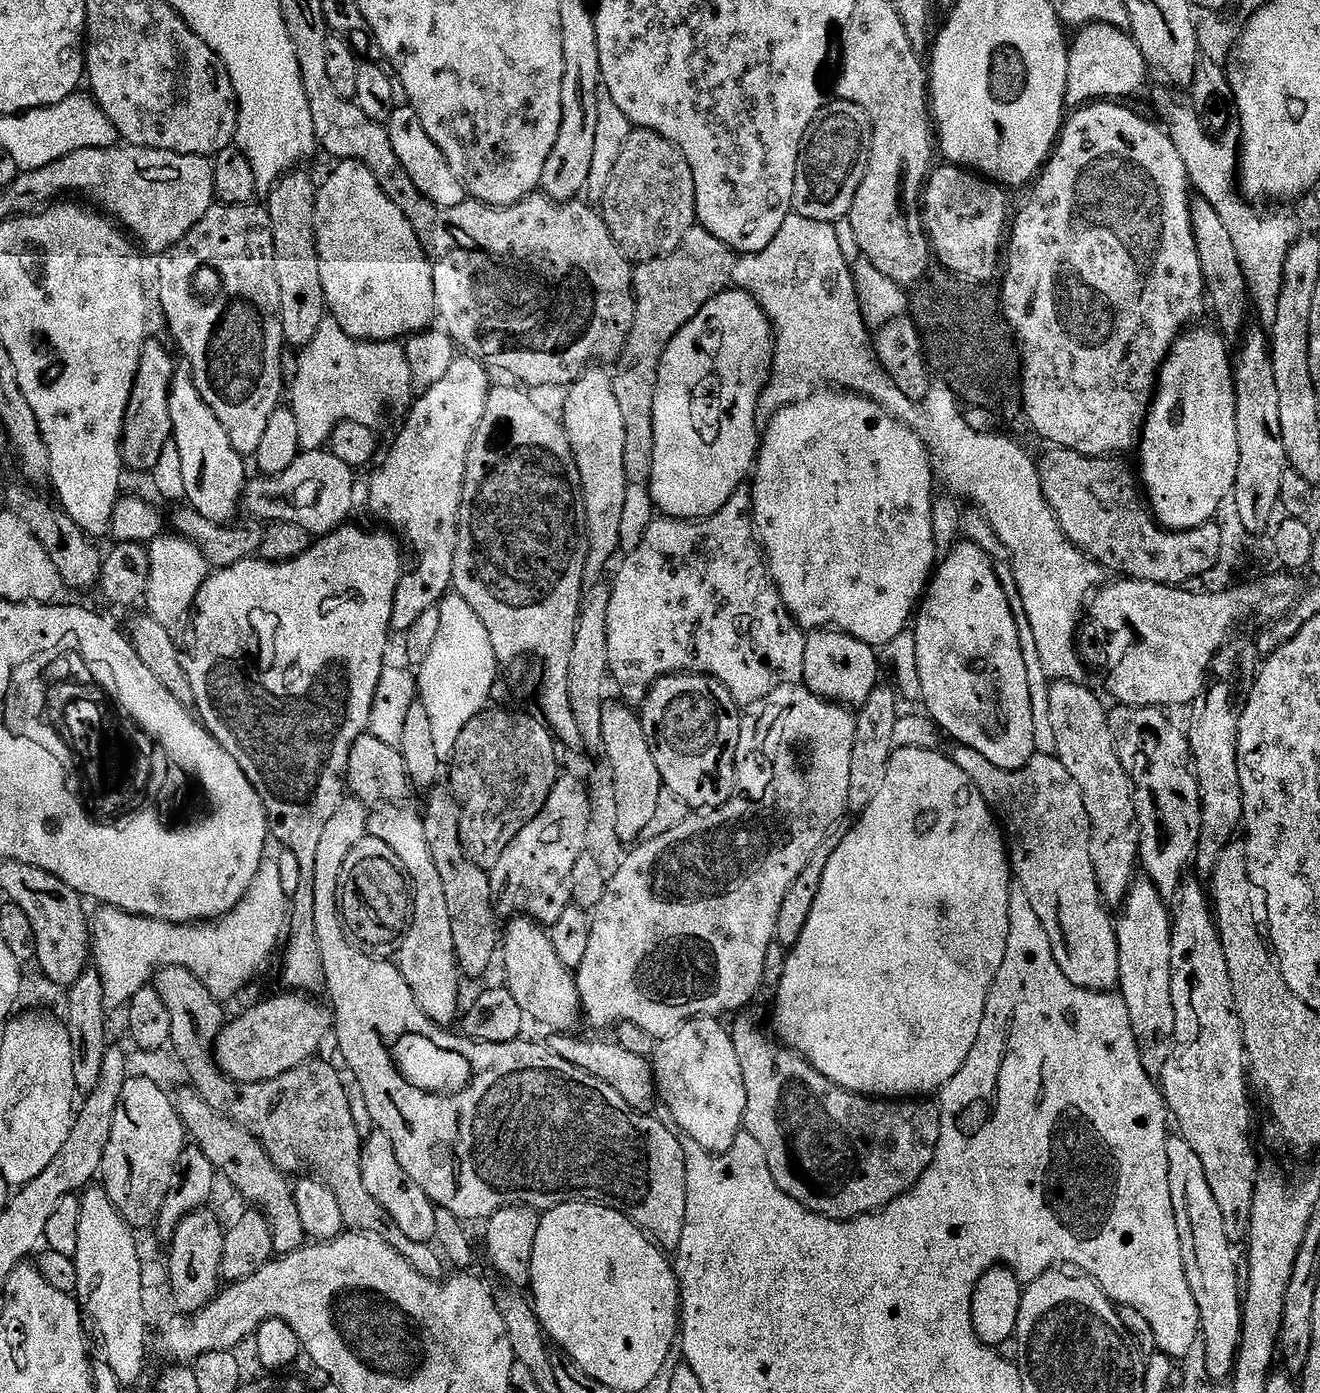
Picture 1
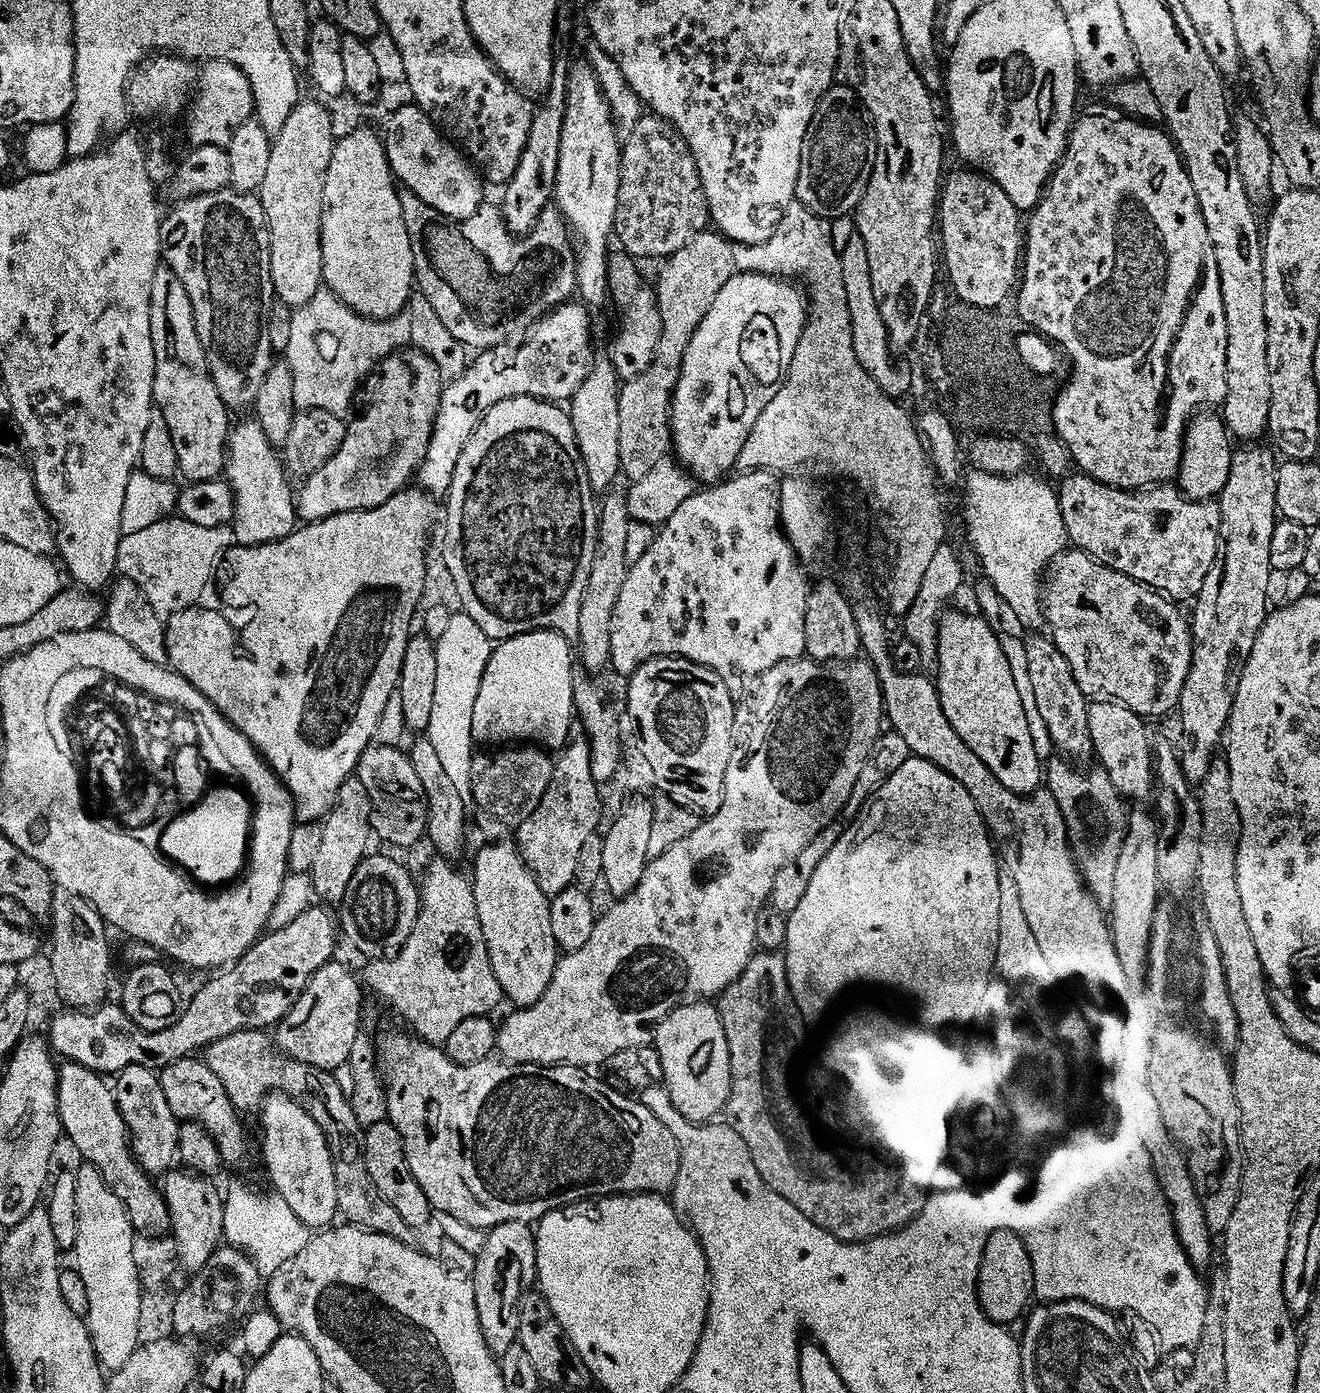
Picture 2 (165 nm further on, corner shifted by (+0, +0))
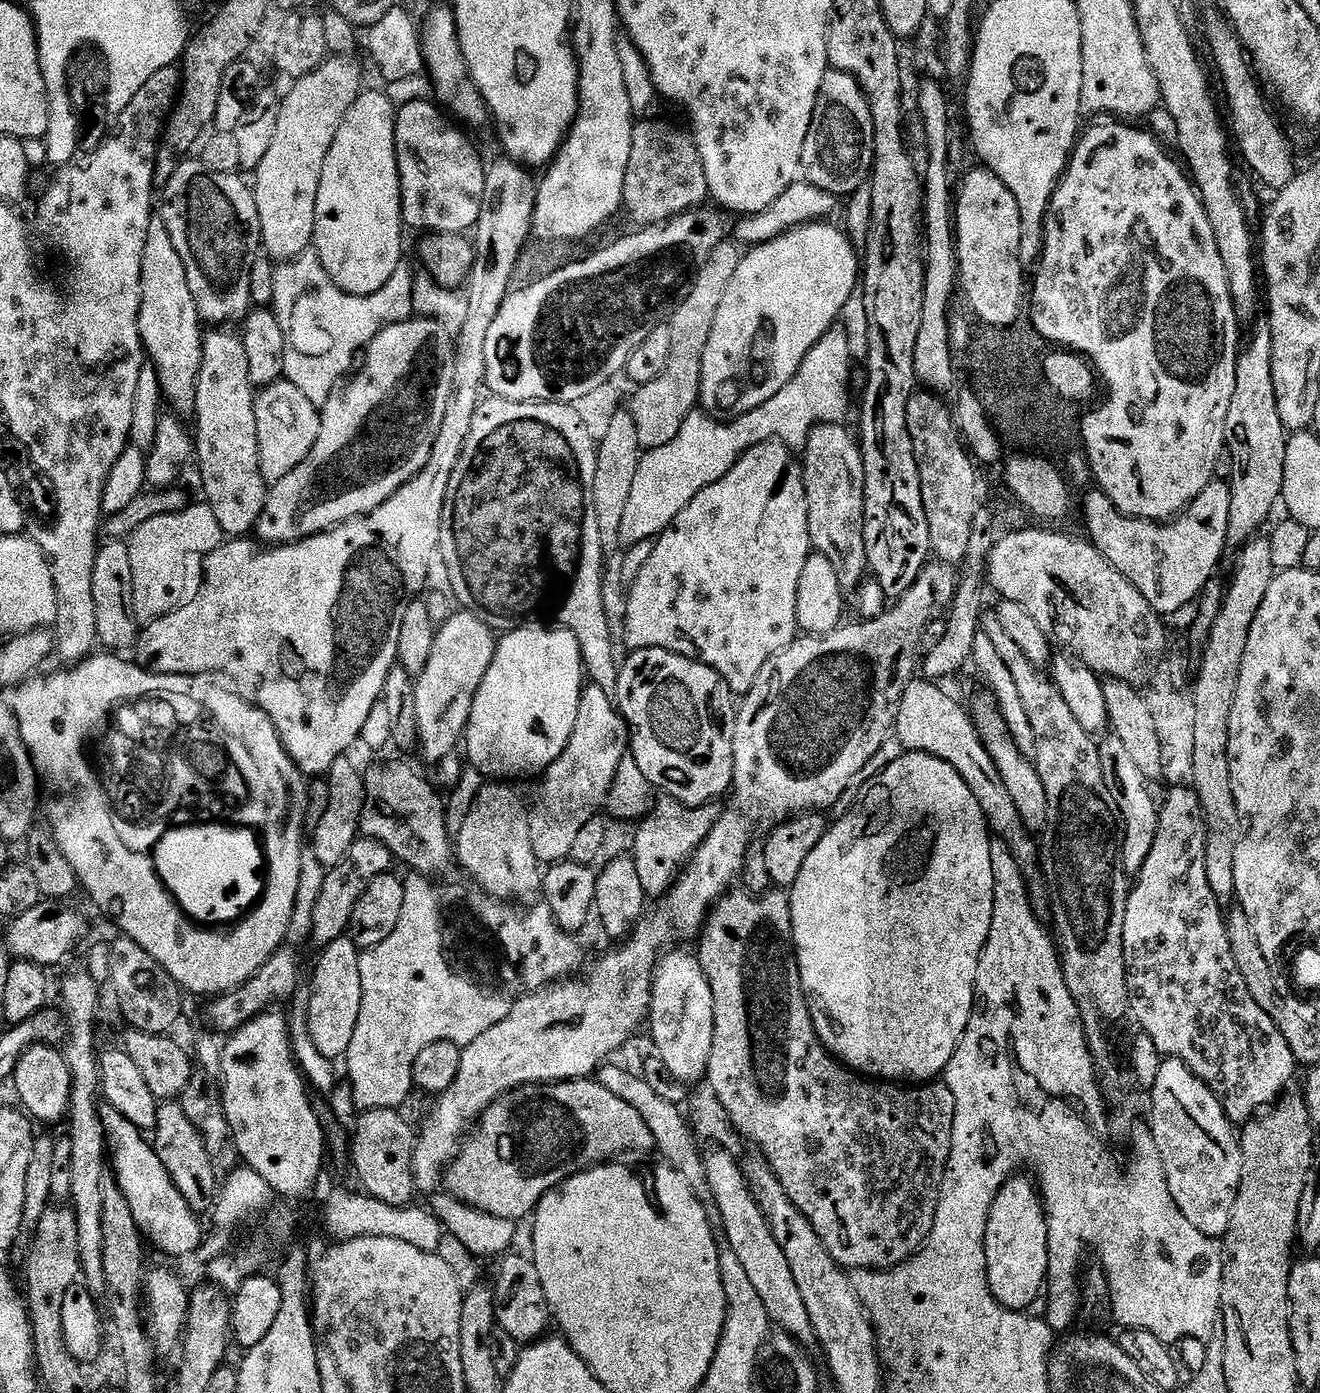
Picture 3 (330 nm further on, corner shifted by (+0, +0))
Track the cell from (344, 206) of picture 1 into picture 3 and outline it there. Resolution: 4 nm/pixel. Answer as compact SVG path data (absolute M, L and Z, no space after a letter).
M361 91L360 96L354 102L354 106L348 108L348 113L342 122L342 126L338 126L338 134L334 138L334 142L330 146L330 154L326 154L326 162L322 166L322 182L318 186L316 221L314 222L314 251L319 256L328 277L343 292L349 292L352 296L372 296L378 290L382 290L382 286L386 286L386 282L390 282L394 270L398 270L398 266L402 263L400 247L404 244L405 229L402 227L402 217L400 215L400 171L396 161L397 111L398 108L387 99L383 91Z

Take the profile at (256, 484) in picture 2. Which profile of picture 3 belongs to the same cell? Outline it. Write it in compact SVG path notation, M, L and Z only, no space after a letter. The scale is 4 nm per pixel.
M232 330L203 333L202 366L196 383L194 460L200 463L203 499L214 510L225 537L244 538L255 529L266 506L269 485L260 469L258 426L254 418L257 393L246 362L246 346Z

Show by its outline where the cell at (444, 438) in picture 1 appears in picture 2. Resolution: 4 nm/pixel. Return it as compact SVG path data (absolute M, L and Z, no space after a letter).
M569 302L540 317L513 352L484 350L461 376L445 387L428 453L418 469L419 487L429 497L447 497L458 458L485 414L500 400L529 396L545 402L568 402L576 395L594 363L593 313L580 302Z

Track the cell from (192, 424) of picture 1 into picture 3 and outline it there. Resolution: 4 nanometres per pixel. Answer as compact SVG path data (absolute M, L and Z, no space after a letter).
M160 218L153 219L142 254L140 337L147 359L160 375L163 399L172 403L173 413L191 417L196 410L196 383L202 366L202 321L194 294L190 294L190 282L186 282L186 266L182 266L182 258L178 258L178 250L174 250Z

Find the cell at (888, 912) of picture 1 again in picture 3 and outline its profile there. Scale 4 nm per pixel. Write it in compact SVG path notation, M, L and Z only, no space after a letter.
M905 751L904 755L886 766L878 782L869 788L872 789L837 824L829 827L822 842L810 850L810 858L806 858L802 874L798 874L790 889L792 941L796 943L800 981L804 996L808 999L814 1030L825 1048L841 1064L865 1077L879 1078L884 1082L932 1082L947 1068L950 1058L954 1058L972 1017L972 1009L976 1006L978 962L994 918L994 866L990 866L994 836L982 806L978 806L978 798L970 794L970 786L962 782L958 770L924 752Z

